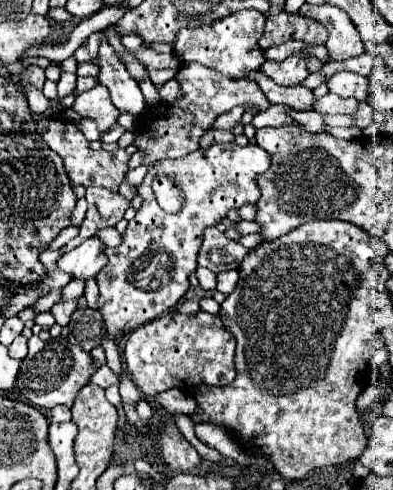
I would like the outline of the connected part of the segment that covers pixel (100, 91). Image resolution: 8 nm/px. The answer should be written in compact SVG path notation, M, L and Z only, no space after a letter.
M96 83L90 91L78 93L78 95L76 95L76 101L74 101L74 105L72 105L72 109L74 109L80 117L90 117L90 119L94 119L100 133L108 131L108 129L116 123L116 119L118 119L118 115L120 115L120 111L112 105L108 87L104 87L102 83Z

